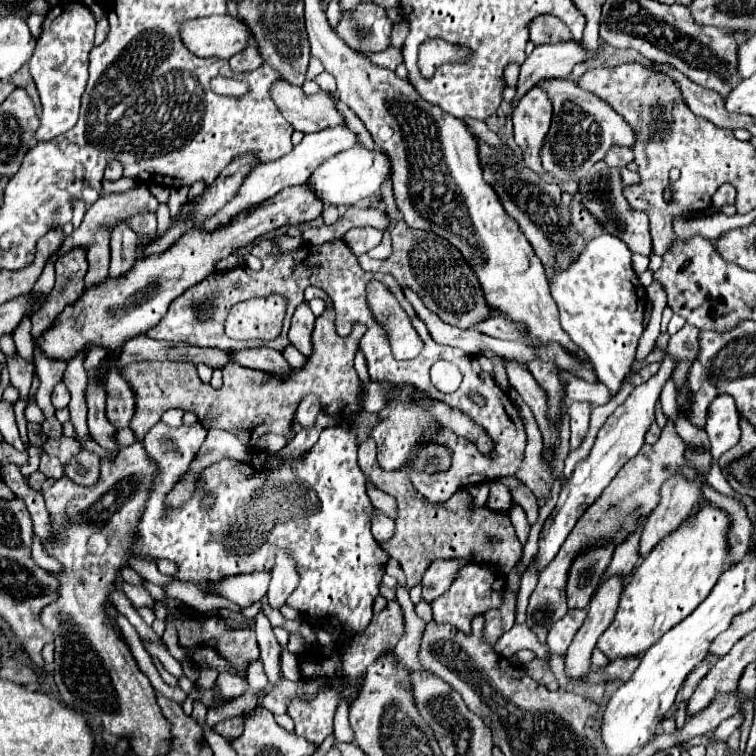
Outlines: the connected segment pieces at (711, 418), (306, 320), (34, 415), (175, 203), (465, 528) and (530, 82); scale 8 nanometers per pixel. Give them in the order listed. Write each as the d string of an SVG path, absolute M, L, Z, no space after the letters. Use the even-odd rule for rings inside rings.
M718 394L710 402L708 418L706 418L706 432L710 438L714 460L718 460L722 452L726 452L732 444L740 440L738 410L730 394Z
M304 300L294 316L292 316L292 326L290 326L290 332L288 332L288 338L290 342L304 354L308 356L312 352L312 342L310 342L310 334L312 334L312 326L314 326L314 320L316 316L312 314L308 302Z
M34 376L34 380L32 380L32 388L30 388L30 394L28 396L28 405L24 411L24 415L28 422L39 423L41 425L44 421L44 414L36 404L34 397L36 388L38 388L38 378Z
M190 186L172 188L172 192L170 192L170 200L168 200L171 218L177 218L180 215L180 206L188 200L188 190L190 190Z
M370 438L370 442L362 442L358 448L358 464L362 472L386 494L394 496L398 500L398 518L396 518L396 532L390 542L382 542L384 550L388 550L390 558L398 560L406 577L408 588L420 582L420 576L428 566L442 558L442 560L470 560L470 562L490 562L502 572L510 572L512 566L522 556L522 544L514 532L514 524L510 522L506 512L494 512L488 506L474 506L474 500L466 488L456 490L456 494L446 502L428 502L422 498L422 494L414 488L410 474L412 472L426 472L436 474L444 472L452 464L450 450L442 444L428 444L418 448L416 456L406 462L402 468L394 472L386 472L382 466L378 466L376 460L376 442ZM484 534L492 534L498 542L488 544L484 542Z
M558 42L548 44L548 48L536 46L534 52L520 66L518 96L520 100L526 90L536 86L542 78L568 78L572 68L580 62L594 58L600 50L586 50L580 42Z

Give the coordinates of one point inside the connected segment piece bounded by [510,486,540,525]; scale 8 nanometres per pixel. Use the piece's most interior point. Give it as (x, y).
(523, 495)

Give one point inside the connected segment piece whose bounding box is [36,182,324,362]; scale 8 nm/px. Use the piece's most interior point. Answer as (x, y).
(108, 314)

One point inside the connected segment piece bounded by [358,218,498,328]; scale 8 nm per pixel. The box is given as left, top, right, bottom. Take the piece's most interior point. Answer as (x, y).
(422, 261)

